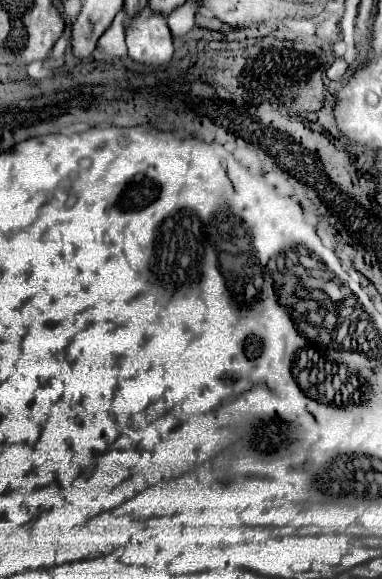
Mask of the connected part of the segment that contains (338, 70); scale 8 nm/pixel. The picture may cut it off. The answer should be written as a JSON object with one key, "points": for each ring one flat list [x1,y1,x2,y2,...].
{"points":[[336,58,334,64,328,68,328,78,334,80,334,82,340,82,344,78,346,70,348,70,348,64,342,58]]}

